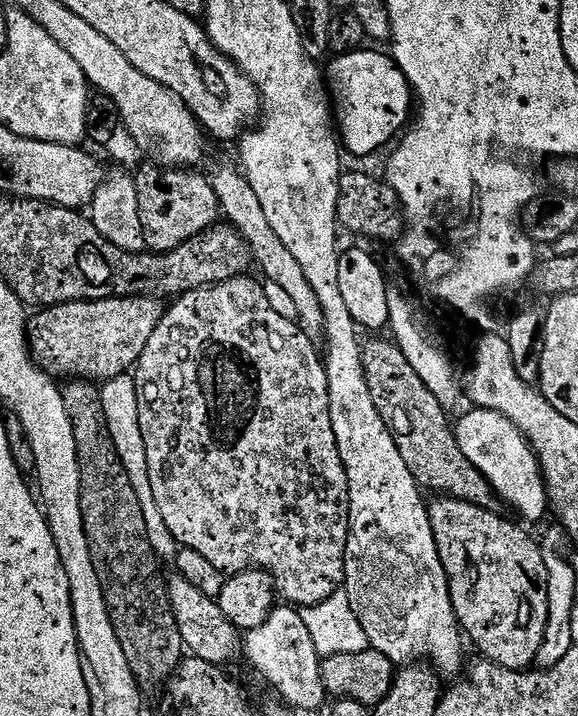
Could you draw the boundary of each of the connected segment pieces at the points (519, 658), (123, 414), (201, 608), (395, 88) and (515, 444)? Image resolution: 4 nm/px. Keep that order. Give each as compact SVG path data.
M440 496L433 499L428 504L428 513L430 514L430 526L434 530L434 542L438 546L438 554L442 558L442 566L448 575L448 589L450 598L454 606L454 614L458 618L461 629L469 641L476 643L479 652L485 659L492 660L496 664L501 664L504 668L509 668L515 672L528 670L536 664L536 655L542 646L542 638L546 634L546 622L548 621L548 610L546 608L546 594L548 593L548 571L544 561L545 549L539 548L522 529L516 524L511 524L508 520L503 520L500 512L491 512L485 508L474 506L470 502L461 500L451 500L448 496Z
M128 374L114 376L111 380L103 381L99 389L102 410L106 410L106 422L110 438L114 442L114 450L118 450L118 458L122 466L126 466L126 474L130 474L134 494L138 494L138 502L142 502L142 515L146 518L146 534L150 538L150 546L161 558L175 557L178 551L176 539L172 537L166 521L162 519L158 502L154 502L154 490L150 490L150 470L146 466L146 442L142 442L142 426L138 426L138 394L135 379Z
M179 574L169 575L166 583L170 606L174 610L174 622L178 622L178 634L182 634L182 642L191 655L217 666L228 666L236 655L241 655L241 629L235 628L230 618L222 614L219 603L213 597L202 594L202 590L195 586L190 586L190 582L186 582L186 578Z
M361 50L335 57L331 61L333 64L326 68L334 124L343 151L352 156L368 156L371 152L378 151L387 140L395 141L401 129L409 123L414 108L412 88L396 61L387 51L368 51Z
M473 407L459 421L455 421L456 441L462 446L462 454L478 466L478 470L491 482L501 501L517 508L528 520L540 520L549 511L548 487L540 472L540 461L527 436L523 436L502 414L494 410Z

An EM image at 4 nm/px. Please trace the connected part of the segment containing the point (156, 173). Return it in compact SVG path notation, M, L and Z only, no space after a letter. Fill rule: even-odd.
M151 162L145 165L140 173L135 173L134 179L144 243L153 253L173 252L221 219L219 199L207 175L199 176L196 170L186 168L161 168Z

